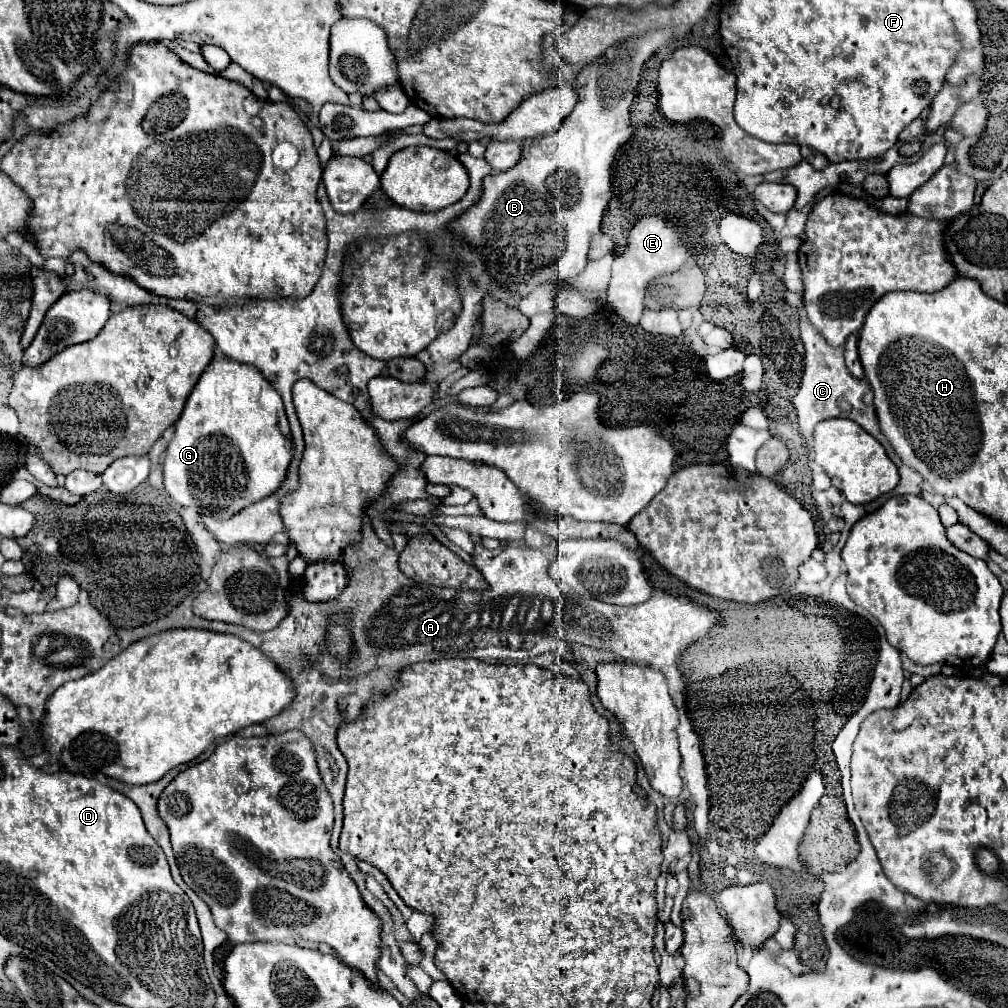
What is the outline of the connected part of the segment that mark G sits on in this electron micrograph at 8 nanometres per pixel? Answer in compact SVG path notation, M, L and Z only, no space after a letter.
M214 356L194 386L182 416L174 424L176 432L164 454L164 484L170 498L180 506L194 506L214 518L230 518L252 502L270 496L280 488L294 454L288 418L282 396L258 372L258 368L226 356Z

